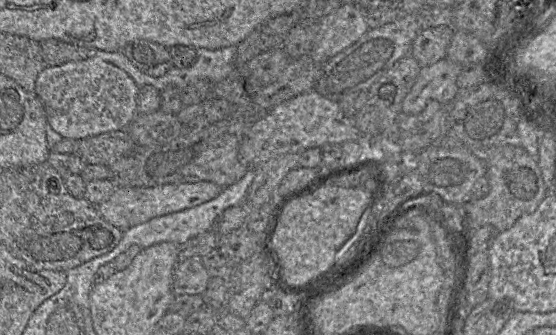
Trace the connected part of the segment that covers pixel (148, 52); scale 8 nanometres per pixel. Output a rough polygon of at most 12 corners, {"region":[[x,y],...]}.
{"region":[[129,42],[121,52],[142,73],[161,77],[173,68],[169,49]]}

